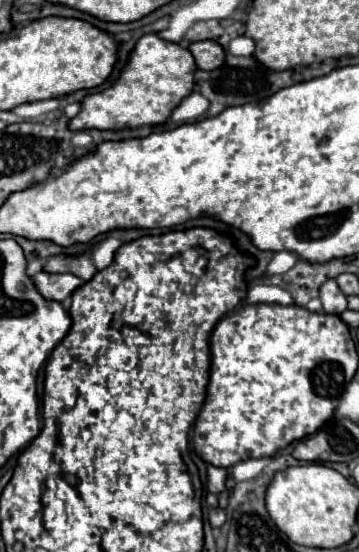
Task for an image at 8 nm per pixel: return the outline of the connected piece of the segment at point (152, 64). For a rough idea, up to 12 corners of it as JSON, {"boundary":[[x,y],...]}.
{"boundary":[[146,34],[68,130],[162,124],[194,90],[188,48]]}

